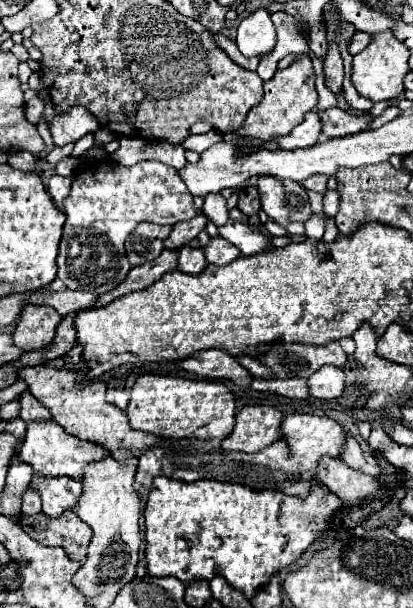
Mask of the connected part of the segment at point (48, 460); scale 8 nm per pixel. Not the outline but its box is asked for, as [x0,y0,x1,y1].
[17,421,107,479]

